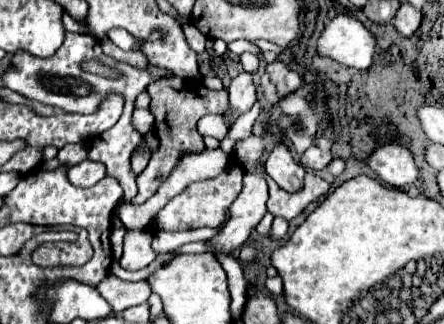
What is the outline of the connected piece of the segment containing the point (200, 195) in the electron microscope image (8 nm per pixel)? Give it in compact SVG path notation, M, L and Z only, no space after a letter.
M231 155L227 167L223 173L219 173L215 179L205 179L199 183L191 183L183 193L175 195L159 213L157 213L157 225L161 231L187 231L187 229L199 229L199 227L221 227L227 221L227 207L239 197L239 191L243 189L243 167L237 163L237 159Z

